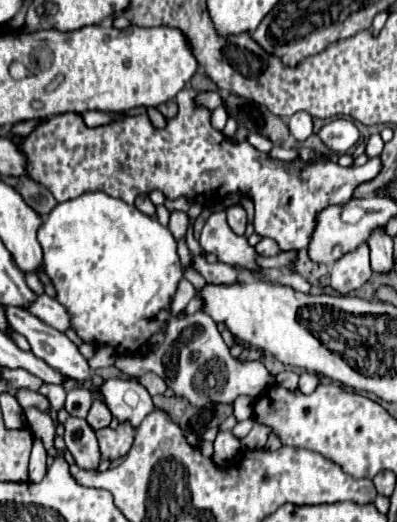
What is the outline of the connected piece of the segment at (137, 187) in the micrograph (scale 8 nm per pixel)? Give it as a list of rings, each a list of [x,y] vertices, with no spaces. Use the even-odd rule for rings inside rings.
[[[182,89],[176,95],[180,111],[174,119],[168,121],[168,125],[164,129],[156,129],[150,123],[148,115],[144,115],[144,113],[134,115],[134,117],[126,117],[124,121],[118,121],[118,123],[100,125],[100,127],[88,127],[80,113],[62,113],[62,115],[48,117],[30,135],[26,135],[18,143],[18,147],[26,155],[28,177],[32,181],[44,185],[56,197],[56,201],[68,201],[68,199],[74,199],[74,197],[86,193],[86,191],[102,191],[102,193],[118,197],[130,205],[134,203],[134,199],[140,193],[148,195],[154,189],[162,191],[168,199],[186,197],[198,205],[218,203],[220,199],[224,199],[232,193],[246,195],[256,205],[256,217],[254,217],[256,233],[278,241],[282,251],[290,251],[290,249],[308,247],[308,243],[312,239],[312,231],[316,227],[316,215],[324,207],[350,201],[354,189],[362,181],[376,177],[380,171],[378,157],[370,159],[362,167],[340,167],[338,163],[332,163],[332,161],[308,165],[302,159],[292,161],[292,163],[270,159],[268,153],[254,149],[248,141],[236,143],[234,139],[216,131],[210,125],[210,111],[204,107],[196,107],[194,97],[196,97],[194,89]],[[120,161],[126,165],[124,171],[118,171]]]

